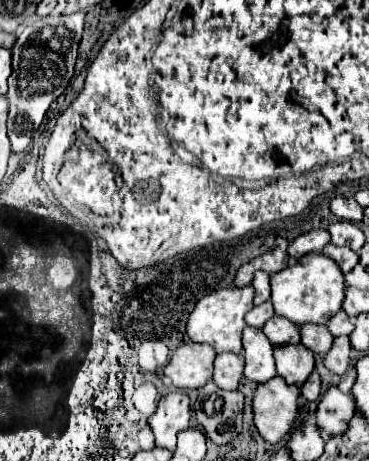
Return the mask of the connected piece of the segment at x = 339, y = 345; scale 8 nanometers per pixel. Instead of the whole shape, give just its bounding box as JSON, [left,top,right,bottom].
[325,336,351,376]

